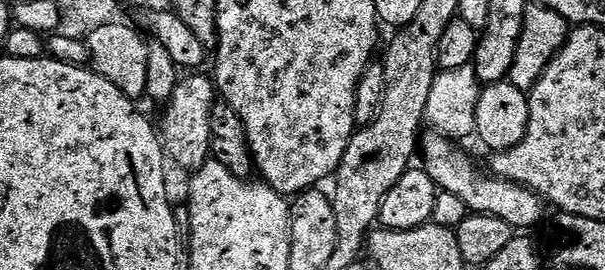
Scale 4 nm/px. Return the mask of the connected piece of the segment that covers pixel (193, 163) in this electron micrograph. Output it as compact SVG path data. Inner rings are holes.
M186 76L179 81L176 92L172 92L169 102L165 103L162 126L160 122L160 137L165 153L173 165L175 162L185 172L198 170L211 157L210 121L216 101L216 86L209 77L194 77L198 76Z

